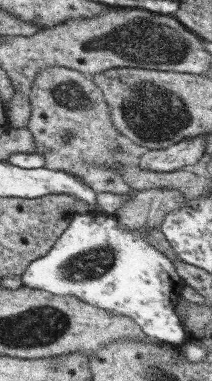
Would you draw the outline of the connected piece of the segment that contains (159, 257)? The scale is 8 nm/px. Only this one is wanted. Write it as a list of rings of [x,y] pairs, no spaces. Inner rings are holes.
[[[91,210],[85,216],[73,216],[53,248],[25,268],[21,284],[61,296],[73,294],[103,310],[129,316],[149,340],[169,346],[183,346],[187,342],[187,332],[173,314],[179,286],[173,262],[149,246],[141,232],[117,226],[109,214]]]

